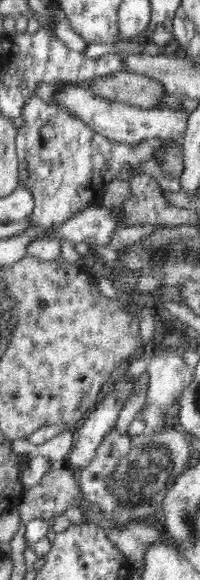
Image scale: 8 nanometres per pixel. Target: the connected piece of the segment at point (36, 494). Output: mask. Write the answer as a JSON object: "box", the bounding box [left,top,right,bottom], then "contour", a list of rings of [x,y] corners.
{"box":[18,466,80,535],"contour":[[[56,466],[46,472],[38,485],[28,489],[18,506],[20,509],[20,533],[24,535],[24,525],[31,520],[41,518],[50,520],[63,515],[68,507],[78,506],[80,487],[73,471],[66,467]]]}

